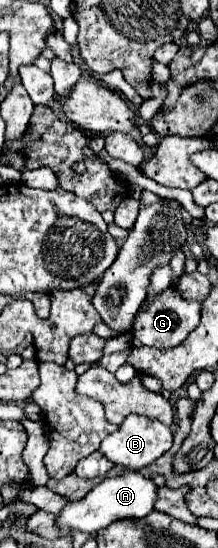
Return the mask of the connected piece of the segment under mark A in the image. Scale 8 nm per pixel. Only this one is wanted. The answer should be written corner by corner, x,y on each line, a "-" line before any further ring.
126,472
120,476
104,478
84,500
70,502
58,516
60,526
66,526
68,530
82,530
82,532
98,532
100,528
124,520
124,518
144,518
154,510
154,502
158,498
158,488
150,478
144,478
138,472

